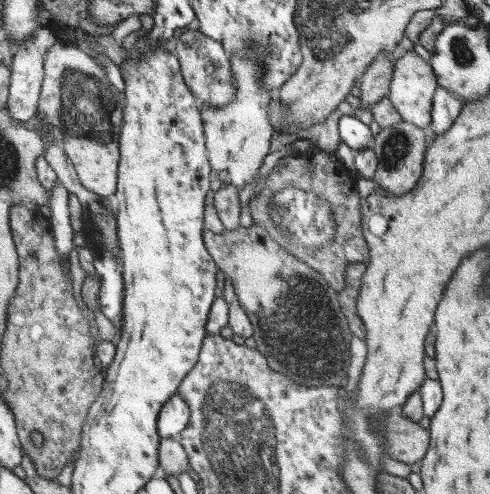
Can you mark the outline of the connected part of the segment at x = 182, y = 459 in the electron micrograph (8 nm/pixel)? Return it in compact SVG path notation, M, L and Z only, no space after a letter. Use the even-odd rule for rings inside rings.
M181 437L162 438L159 446L159 464L161 475L172 475L179 478L189 470L190 460Z

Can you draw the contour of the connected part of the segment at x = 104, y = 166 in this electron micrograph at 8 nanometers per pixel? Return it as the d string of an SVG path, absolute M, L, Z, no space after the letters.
M55 43L47 53L45 67L38 112L53 126L63 128L67 156L76 166L83 185L104 197L117 193L125 96L110 84L108 74L93 57L76 45Z

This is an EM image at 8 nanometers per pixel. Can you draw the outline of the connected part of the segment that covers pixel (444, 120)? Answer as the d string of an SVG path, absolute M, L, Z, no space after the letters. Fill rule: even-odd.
M437 85L432 98L431 120L429 120L429 126L425 126L424 129L427 139L431 139L437 133L443 133L447 130L447 127L459 114L461 107L461 101L459 101L459 97L455 97L455 93L451 93L445 87Z

